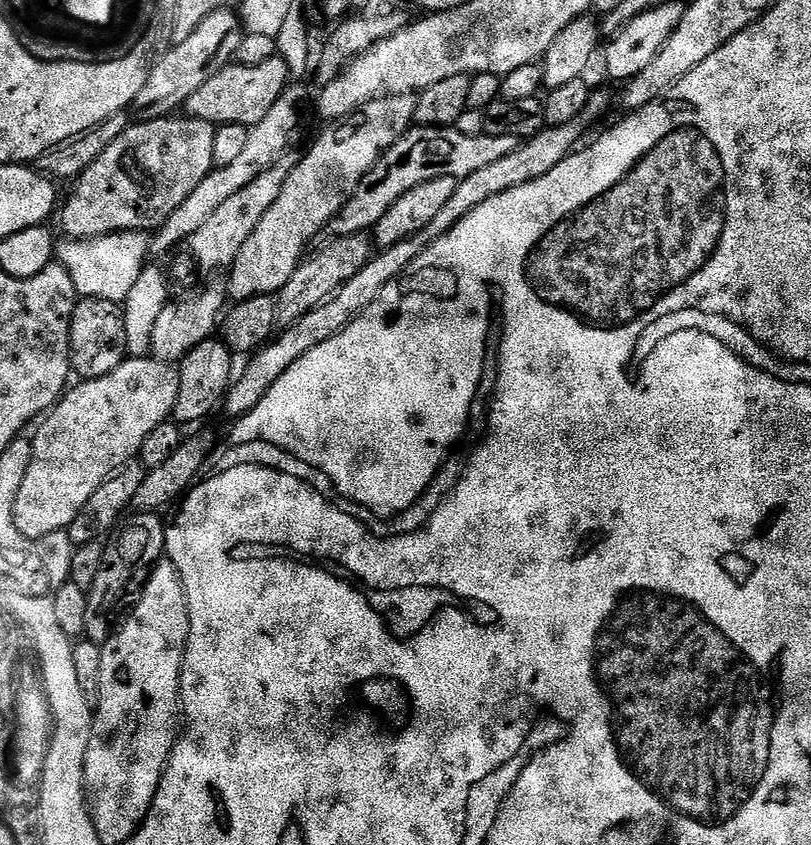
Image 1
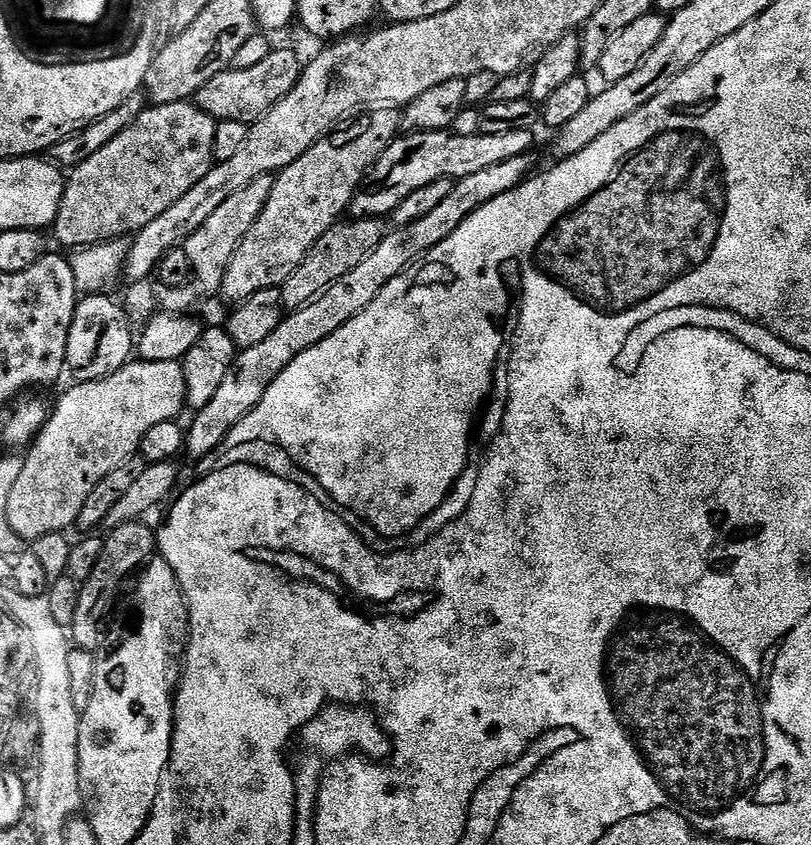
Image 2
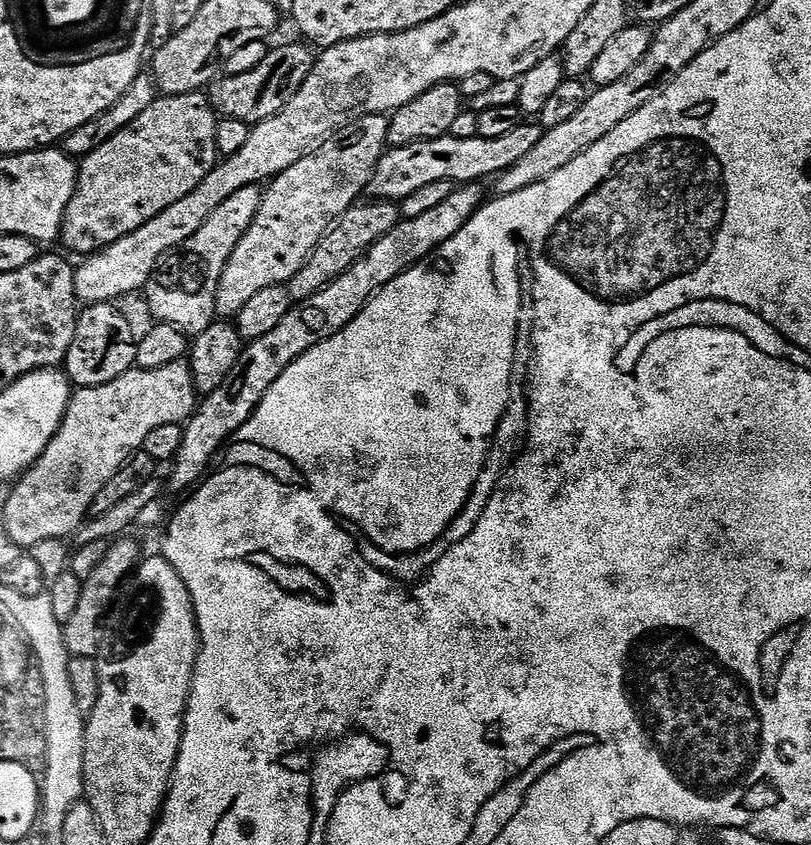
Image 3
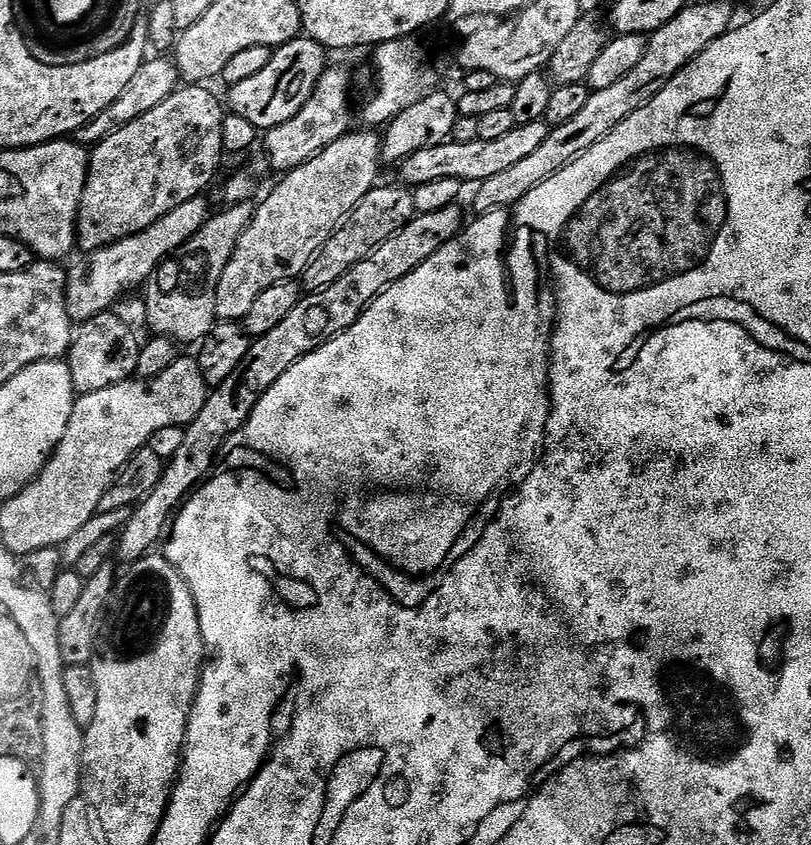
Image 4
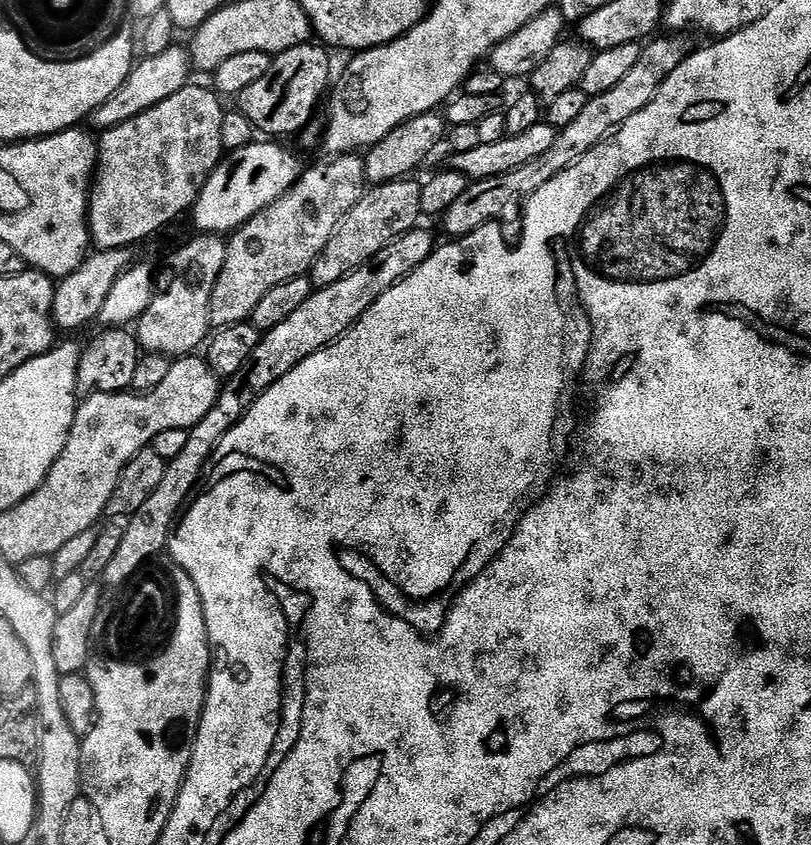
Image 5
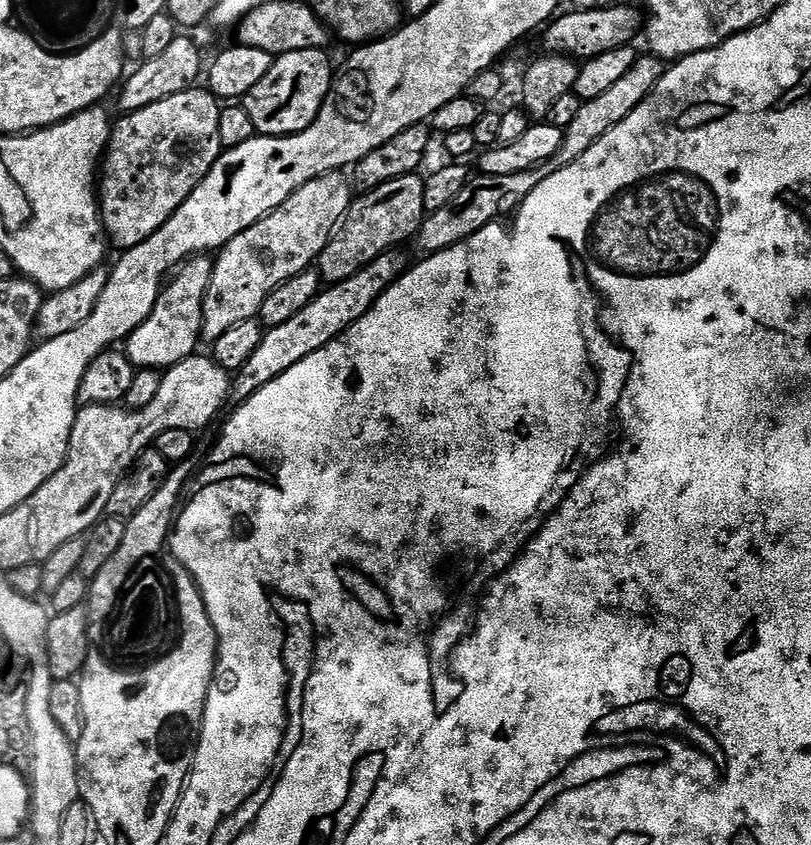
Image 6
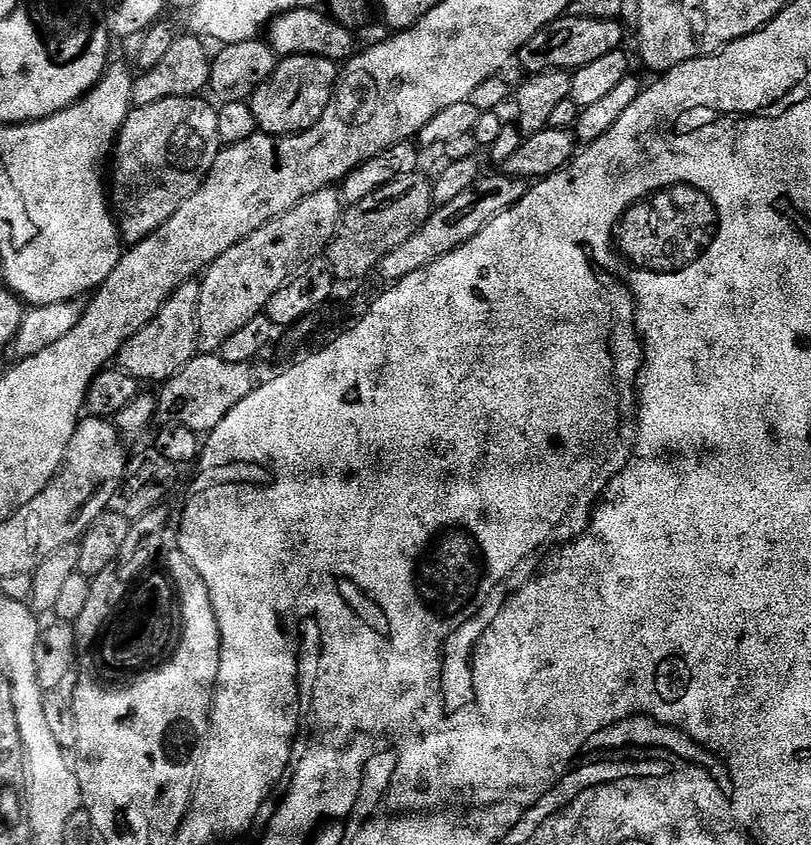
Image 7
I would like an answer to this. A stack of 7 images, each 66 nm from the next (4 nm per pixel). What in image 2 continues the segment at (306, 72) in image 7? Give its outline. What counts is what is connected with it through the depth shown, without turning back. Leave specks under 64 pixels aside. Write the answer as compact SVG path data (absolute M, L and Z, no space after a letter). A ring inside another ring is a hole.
M273 47L272 53L258 66L250 66L250 70L238 70L229 68L214 74L202 90L198 90L194 97L194 103L206 114L210 114L216 121L233 120L246 125L253 125L263 118L271 108L298 82L302 71L302 60L299 60L288 48Z

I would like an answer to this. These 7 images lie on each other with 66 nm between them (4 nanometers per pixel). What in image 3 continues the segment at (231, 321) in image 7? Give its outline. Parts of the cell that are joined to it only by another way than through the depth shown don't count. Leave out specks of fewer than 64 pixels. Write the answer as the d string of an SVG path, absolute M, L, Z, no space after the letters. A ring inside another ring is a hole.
M384 114L361 116L343 134L325 140L315 152L302 162L294 162L290 170L278 174L263 189L250 230L242 234L242 242L234 246L234 254L222 270L216 291L217 317L235 318L254 294L266 290L266 286L287 285L302 270L332 225L371 185L372 174L389 147L388 122Z

